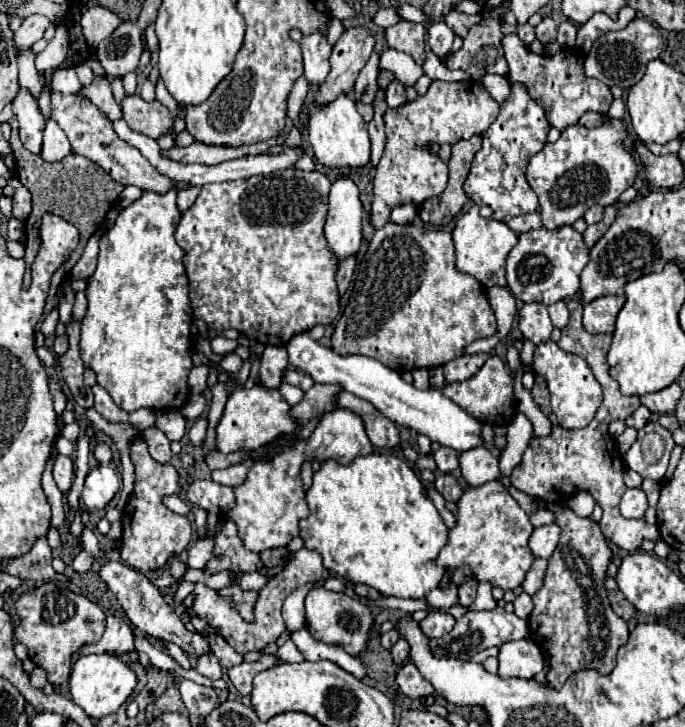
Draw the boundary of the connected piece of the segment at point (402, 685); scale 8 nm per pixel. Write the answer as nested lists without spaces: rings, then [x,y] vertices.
[[[406,663],[398,673],[396,673],[396,679],[394,683],[398,685],[398,689],[410,697],[410,699],[424,699],[424,697],[430,697],[434,695],[434,687],[424,681],[424,677],[418,673],[416,665],[414,663]]]

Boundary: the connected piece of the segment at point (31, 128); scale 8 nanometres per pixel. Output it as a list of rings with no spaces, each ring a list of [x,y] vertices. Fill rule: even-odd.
[[[20,89],[18,97],[14,99],[12,103],[14,107],[14,113],[16,113],[16,119],[20,121],[20,139],[22,139],[22,145],[34,153],[34,155],[40,155],[42,151],[42,127],[46,125],[40,109],[38,109],[38,103],[36,99]]]

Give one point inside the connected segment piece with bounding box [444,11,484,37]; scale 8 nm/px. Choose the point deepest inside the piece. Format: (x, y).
(459, 22)

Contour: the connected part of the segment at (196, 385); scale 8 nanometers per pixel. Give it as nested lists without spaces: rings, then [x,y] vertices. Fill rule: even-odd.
[[[198,365],[198,367],[194,367],[192,371],[190,371],[190,381],[188,381],[188,385],[190,385],[190,391],[192,393],[204,393],[206,391],[206,379],[208,379],[208,367],[206,365]]]

